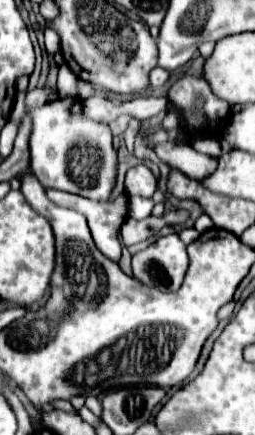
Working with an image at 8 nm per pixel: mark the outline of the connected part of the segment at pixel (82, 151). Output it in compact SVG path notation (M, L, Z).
M58 99L32 109L30 113L34 121L30 135L30 169L34 177L46 189L60 189L94 201L108 201L118 169L118 153L112 145L110 127L86 121L78 99Z

